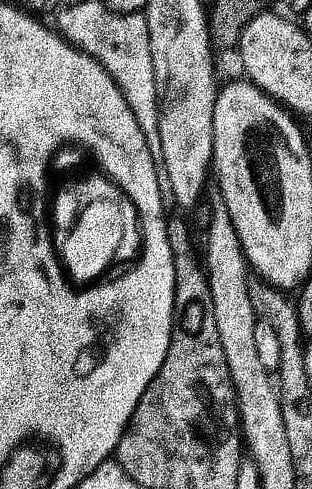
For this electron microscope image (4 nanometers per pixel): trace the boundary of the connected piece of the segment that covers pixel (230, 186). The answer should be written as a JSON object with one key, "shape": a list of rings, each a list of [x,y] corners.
{"shape":[[[228,82],[219,89],[213,118],[214,176],[220,179],[218,187],[224,195],[233,226],[240,224],[238,235],[244,232],[244,220],[264,224],[265,216],[270,213],[260,197],[260,188],[256,185],[256,176],[248,161],[248,131],[251,128],[272,128],[277,122],[286,121],[287,115],[289,113],[281,105],[263,95],[251,82]]]}

